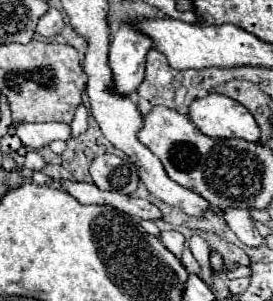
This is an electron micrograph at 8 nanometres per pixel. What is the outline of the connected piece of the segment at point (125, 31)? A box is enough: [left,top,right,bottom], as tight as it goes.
[108,23,152,95]

